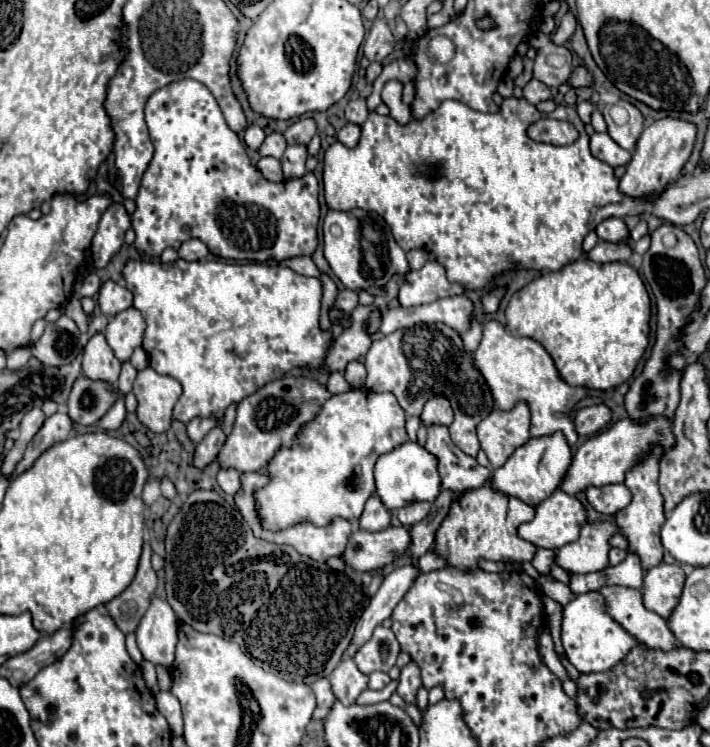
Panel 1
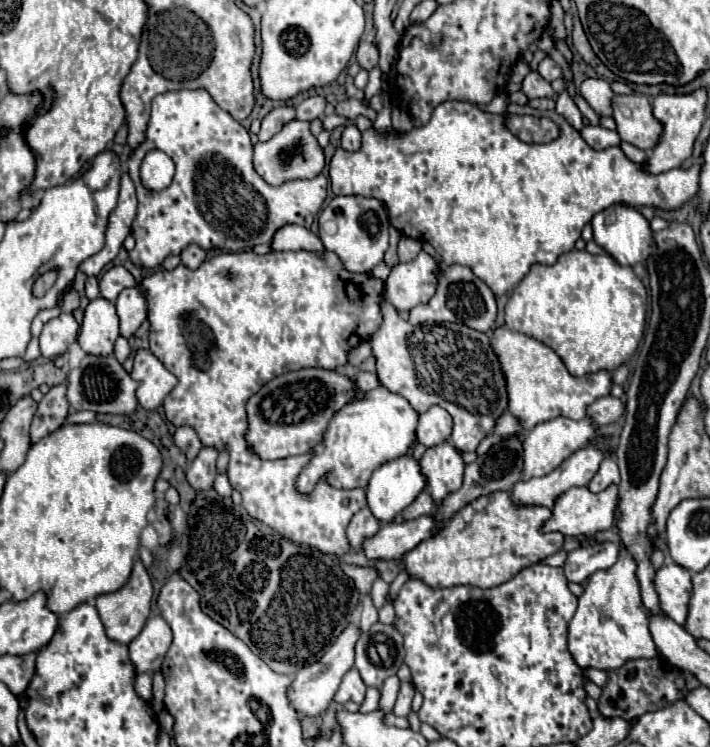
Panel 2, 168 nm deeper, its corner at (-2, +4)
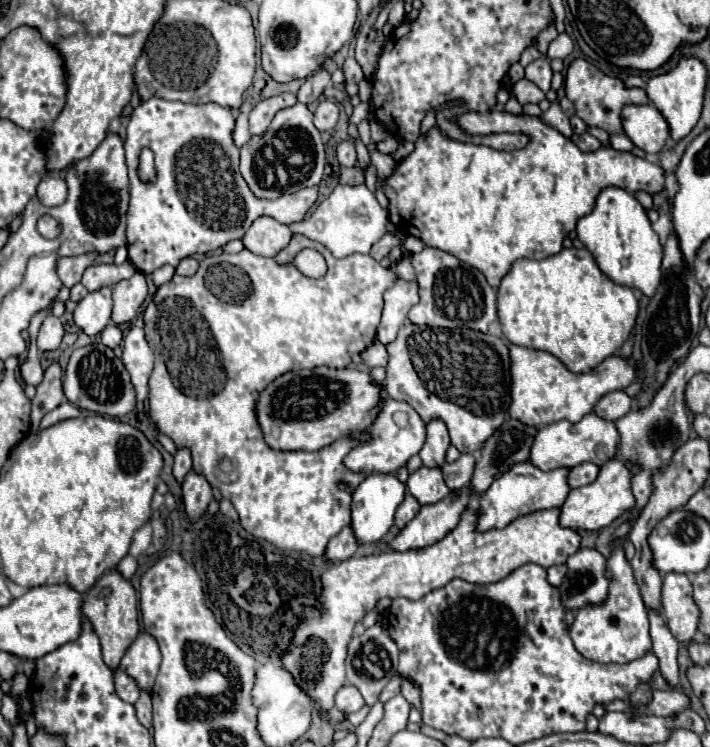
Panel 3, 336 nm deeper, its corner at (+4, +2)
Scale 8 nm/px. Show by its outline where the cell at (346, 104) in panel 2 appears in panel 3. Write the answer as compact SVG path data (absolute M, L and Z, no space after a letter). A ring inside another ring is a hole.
M322 100L314 112L314 124L318 130L332 130L338 122L338 104L332 100Z

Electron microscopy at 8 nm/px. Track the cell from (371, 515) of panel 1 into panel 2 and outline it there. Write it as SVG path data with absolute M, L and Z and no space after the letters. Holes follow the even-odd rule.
M362 508L358 514L354 514L354 518L350 520L348 528L346 528L346 538L348 544L354 552L362 550L362 542L370 536L374 536L380 528L380 522L370 514L368 508Z

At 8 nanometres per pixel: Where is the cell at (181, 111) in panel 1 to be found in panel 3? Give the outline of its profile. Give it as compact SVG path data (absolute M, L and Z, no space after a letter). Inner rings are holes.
M150 98L140 102L134 110L128 134L124 142L126 150L126 164L130 176L130 206L128 206L128 260L134 264L136 270L150 276L164 264L178 266L178 262L192 254L206 254L226 246L230 240L242 240L244 232L252 226L252 222L260 216L272 216L282 224L294 224L304 220L306 212L318 198L318 186L304 188L300 192L280 196L276 200L260 200L240 176L240 154L232 140L232 124L234 116L230 108L222 108L218 104L184 104L184 102L170 102L162 98ZM142 148L150 148L156 156L156 170L158 180L154 184L144 184L136 176L138 166L138 152Z

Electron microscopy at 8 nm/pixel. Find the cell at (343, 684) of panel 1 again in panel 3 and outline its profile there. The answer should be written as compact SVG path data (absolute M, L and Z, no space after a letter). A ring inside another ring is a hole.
M346 684L344 688L340 688L340 692L336 694L336 708L344 714L352 714L358 712L364 706L364 698L358 692L358 688L352 688L352 684Z

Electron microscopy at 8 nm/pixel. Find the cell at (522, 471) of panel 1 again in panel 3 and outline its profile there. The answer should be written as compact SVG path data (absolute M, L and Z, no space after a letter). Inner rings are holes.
M590 412L576 424L572 424L568 420L560 420L560 422L542 426L530 448L530 464L540 468L542 472L550 472L550 470L562 468L562 466L572 468L582 462L594 462L594 464L602 466L610 458L614 458L616 444L618 444L618 430L616 430L614 422L608 422Z

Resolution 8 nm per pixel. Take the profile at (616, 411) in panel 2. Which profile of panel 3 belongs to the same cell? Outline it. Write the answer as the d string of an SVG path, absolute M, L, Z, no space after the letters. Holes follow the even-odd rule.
M620 390L602 396L594 406L594 414L610 422L616 422L618 418L626 416L630 410L632 410L632 398Z

